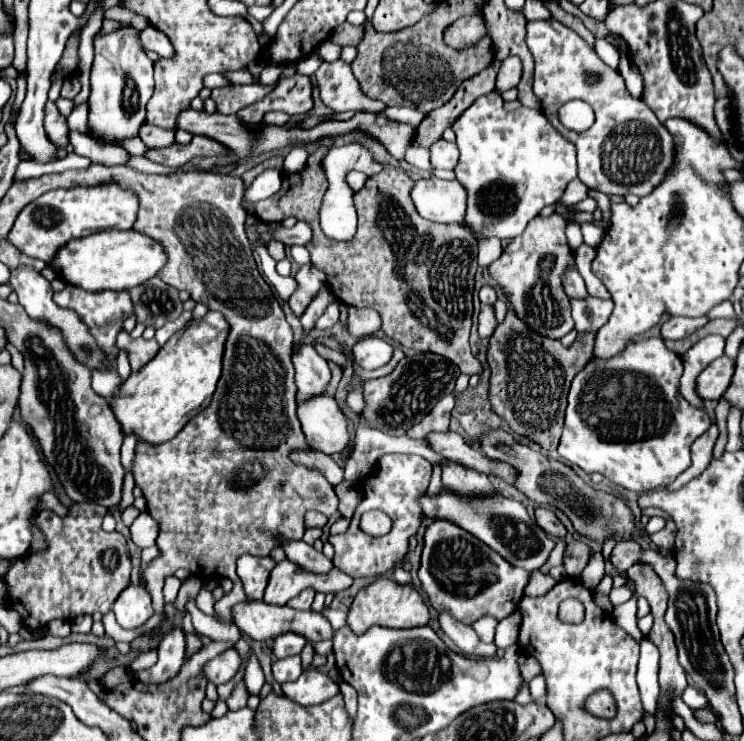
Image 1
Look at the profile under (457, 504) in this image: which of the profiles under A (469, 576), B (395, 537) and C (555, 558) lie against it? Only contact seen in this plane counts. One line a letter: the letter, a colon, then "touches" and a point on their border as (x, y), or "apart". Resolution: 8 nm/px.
A: touches (485, 544)
B: touches (420, 504)
C: touches (548, 556)

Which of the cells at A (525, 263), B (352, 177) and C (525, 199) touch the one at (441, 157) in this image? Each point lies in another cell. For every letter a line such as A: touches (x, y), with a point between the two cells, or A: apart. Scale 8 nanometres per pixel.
A: apart
B: apart
C: touches (458, 156)

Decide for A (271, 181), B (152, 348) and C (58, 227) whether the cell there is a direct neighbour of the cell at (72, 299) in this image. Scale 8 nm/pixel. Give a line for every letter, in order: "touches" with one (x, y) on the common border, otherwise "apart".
A: apart
B: touches (116, 338)
C: apart

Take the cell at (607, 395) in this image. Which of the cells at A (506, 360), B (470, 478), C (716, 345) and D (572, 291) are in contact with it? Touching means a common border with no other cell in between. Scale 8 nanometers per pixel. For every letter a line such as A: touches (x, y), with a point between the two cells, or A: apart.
A: touches (577, 373)
B: apart
C: touches (683, 366)
D: apart

